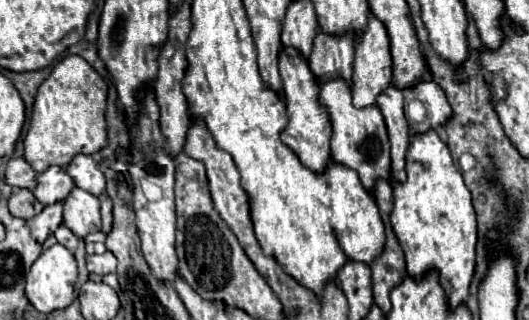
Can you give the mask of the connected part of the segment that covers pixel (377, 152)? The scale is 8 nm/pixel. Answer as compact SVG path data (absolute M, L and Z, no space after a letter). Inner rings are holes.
M318 79L318 99L326 107L330 123L332 123L332 159L336 163L342 163L350 169L354 169L362 181L362 185L372 191L376 179L386 179L390 175L390 145L388 145L388 133L386 123L376 105L366 107L354 107L350 97L350 87L342 83L342 79L330 79L330 83L322 83Z

